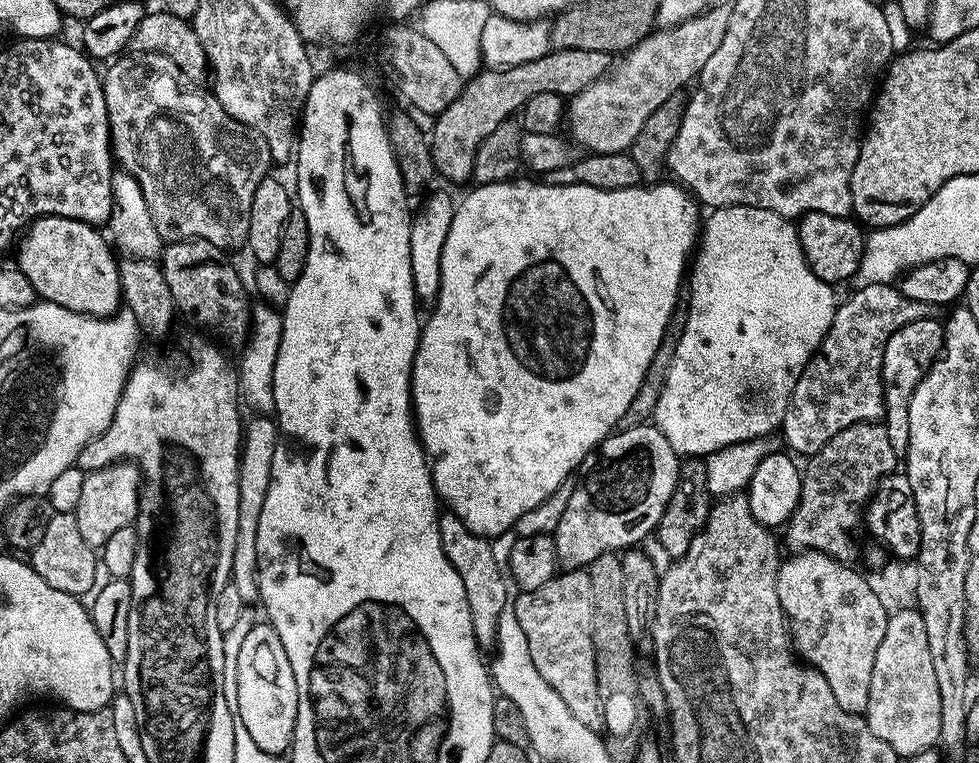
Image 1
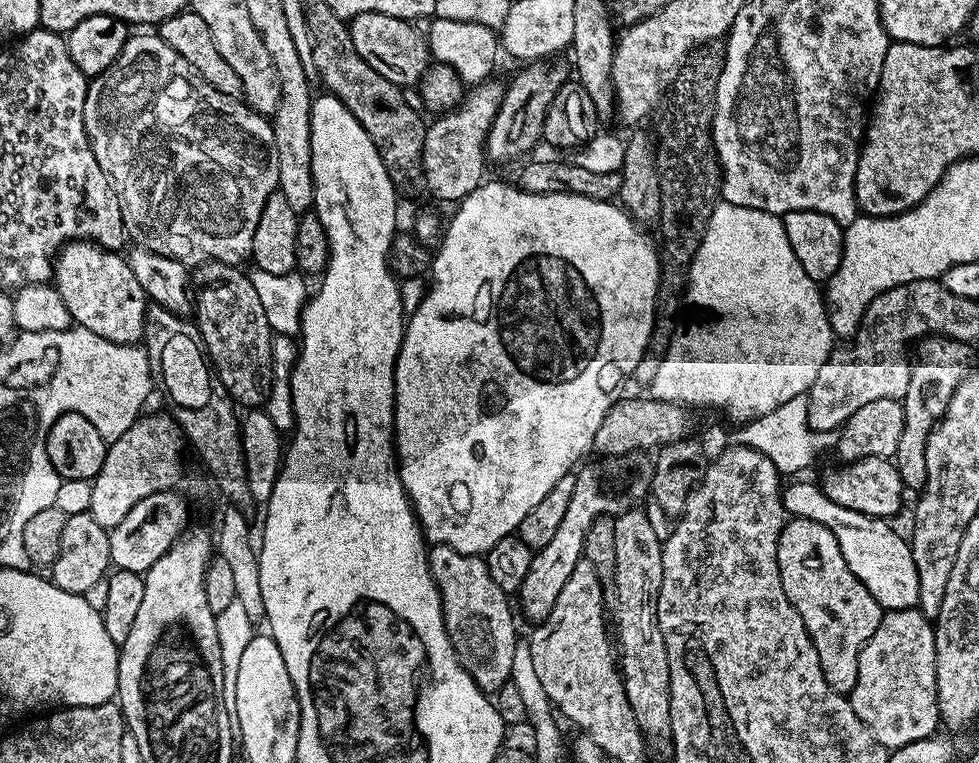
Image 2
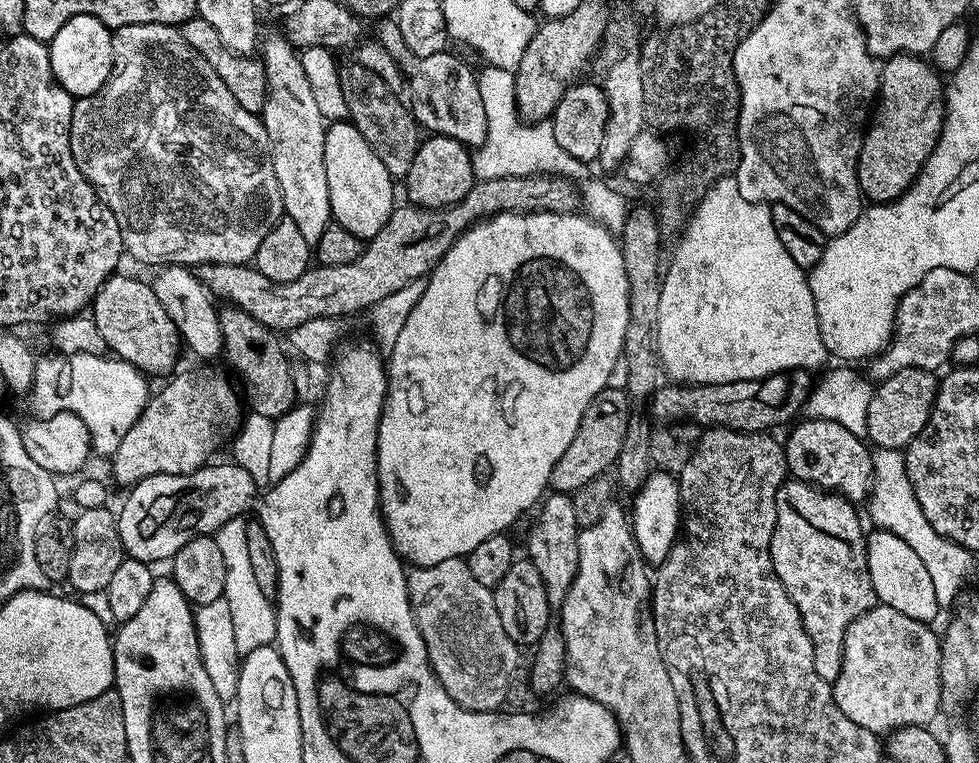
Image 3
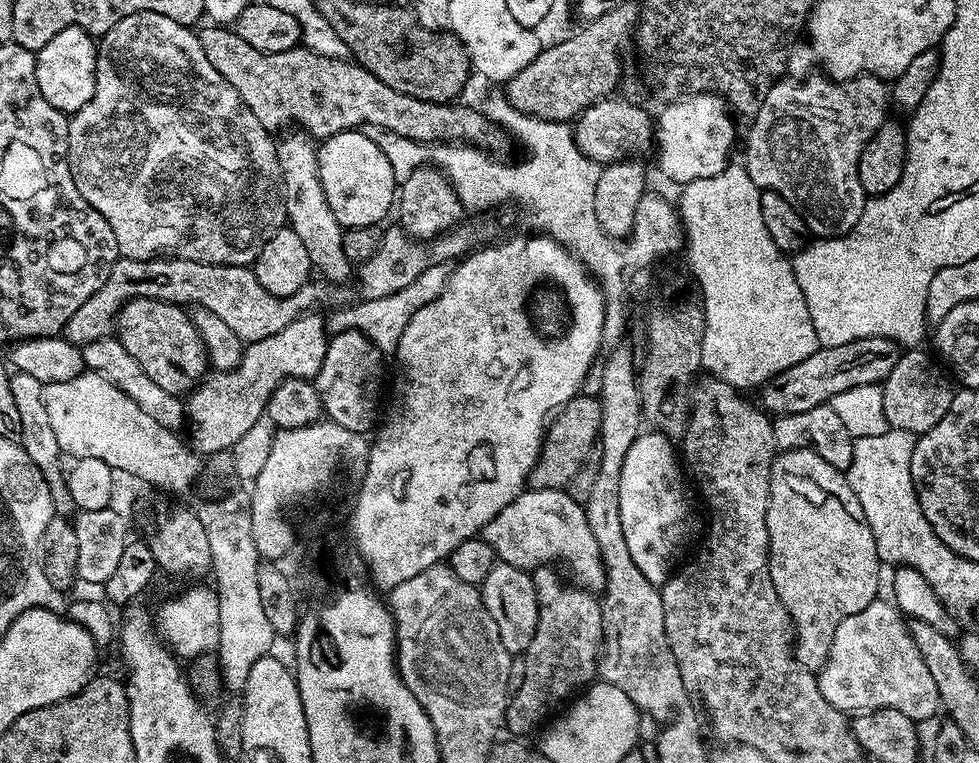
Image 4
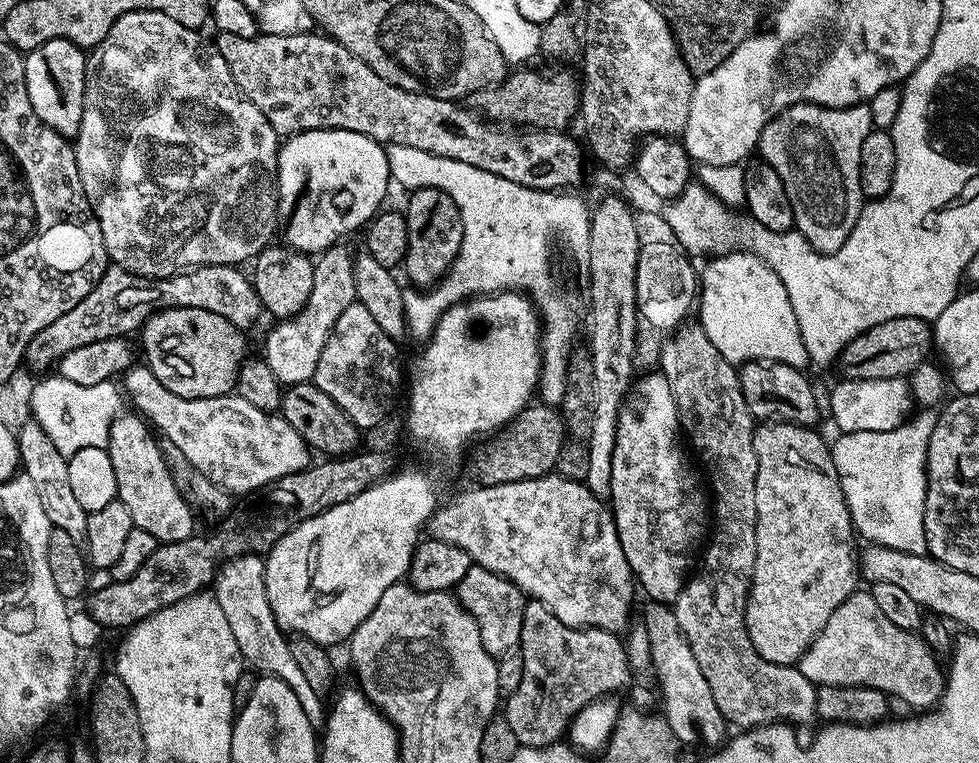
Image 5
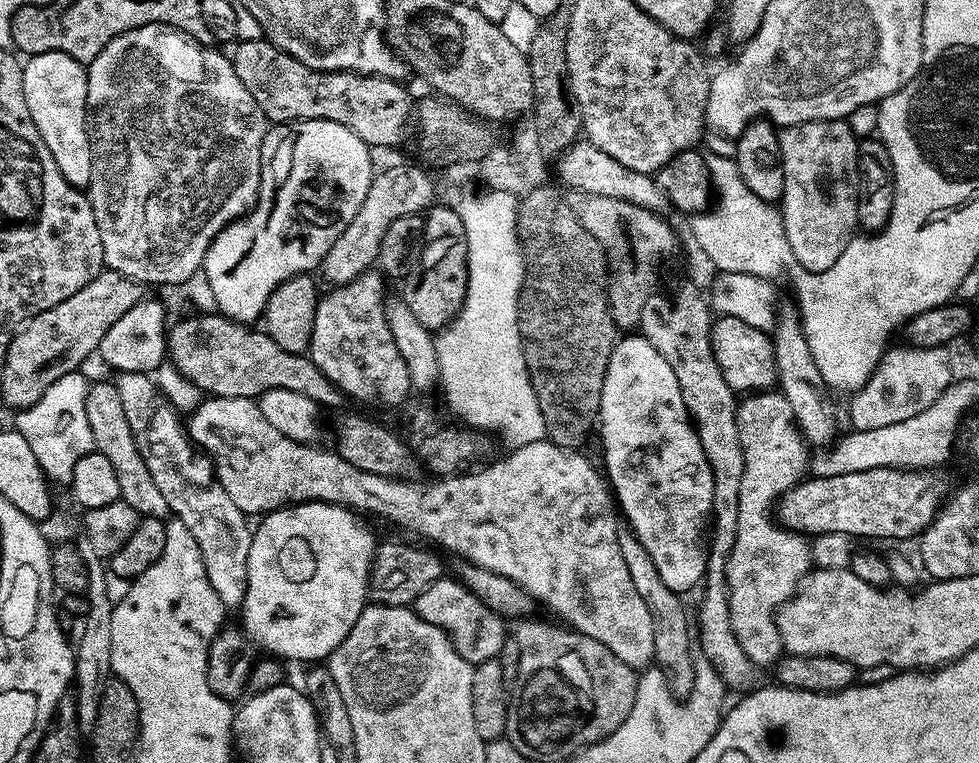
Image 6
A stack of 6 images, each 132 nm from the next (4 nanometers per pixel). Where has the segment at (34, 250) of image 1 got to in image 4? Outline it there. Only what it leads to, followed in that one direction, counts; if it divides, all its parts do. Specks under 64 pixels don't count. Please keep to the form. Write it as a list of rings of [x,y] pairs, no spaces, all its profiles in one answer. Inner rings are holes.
[[[141,298],[129,300],[121,308],[118,317],[118,338],[122,346],[130,350],[134,362],[138,362],[138,366],[142,366],[142,370],[146,370],[146,374],[150,374],[150,378],[162,386],[162,390],[173,394],[191,393],[209,367],[204,339],[200,336],[193,317],[188,317],[184,312],[187,311],[178,304]]]

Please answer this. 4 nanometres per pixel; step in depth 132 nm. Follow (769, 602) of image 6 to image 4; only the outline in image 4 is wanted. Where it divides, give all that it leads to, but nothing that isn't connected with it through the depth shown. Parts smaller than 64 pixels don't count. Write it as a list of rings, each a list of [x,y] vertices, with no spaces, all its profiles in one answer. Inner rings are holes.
[[[789,448],[772,461],[772,477],[768,483],[767,528],[771,551],[768,554],[769,574],[778,598],[786,606],[794,625],[796,661],[819,673],[830,654],[834,630],[846,617],[866,610],[877,600],[882,561],[876,552],[874,534],[864,517],[862,506],[848,485],[843,471],[810,448]]]

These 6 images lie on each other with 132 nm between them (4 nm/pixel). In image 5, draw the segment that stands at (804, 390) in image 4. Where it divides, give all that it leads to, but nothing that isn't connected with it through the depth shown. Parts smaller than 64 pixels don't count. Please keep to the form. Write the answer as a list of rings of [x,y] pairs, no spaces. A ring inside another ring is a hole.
[[[913,316],[890,318],[870,326],[858,338],[854,338],[840,351],[838,367],[845,380],[873,380],[874,378],[911,377],[919,364],[929,359],[934,352],[934,328],[929,321]]]

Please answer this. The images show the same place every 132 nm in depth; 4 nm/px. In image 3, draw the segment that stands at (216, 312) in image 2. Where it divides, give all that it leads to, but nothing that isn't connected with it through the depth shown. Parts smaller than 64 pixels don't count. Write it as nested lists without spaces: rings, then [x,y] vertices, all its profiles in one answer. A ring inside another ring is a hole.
[[[224,306],[219,309],[219,313],[224,343],[223,359],[228,359],[229,366],[240,375],[241,382],[248,387],[246,394],[250,400],[249,409],[275,421],[289,412],[298,400],[296,380],[292,377],[291,366],[288,365],[289,353],[281,337],[241,308]]]

